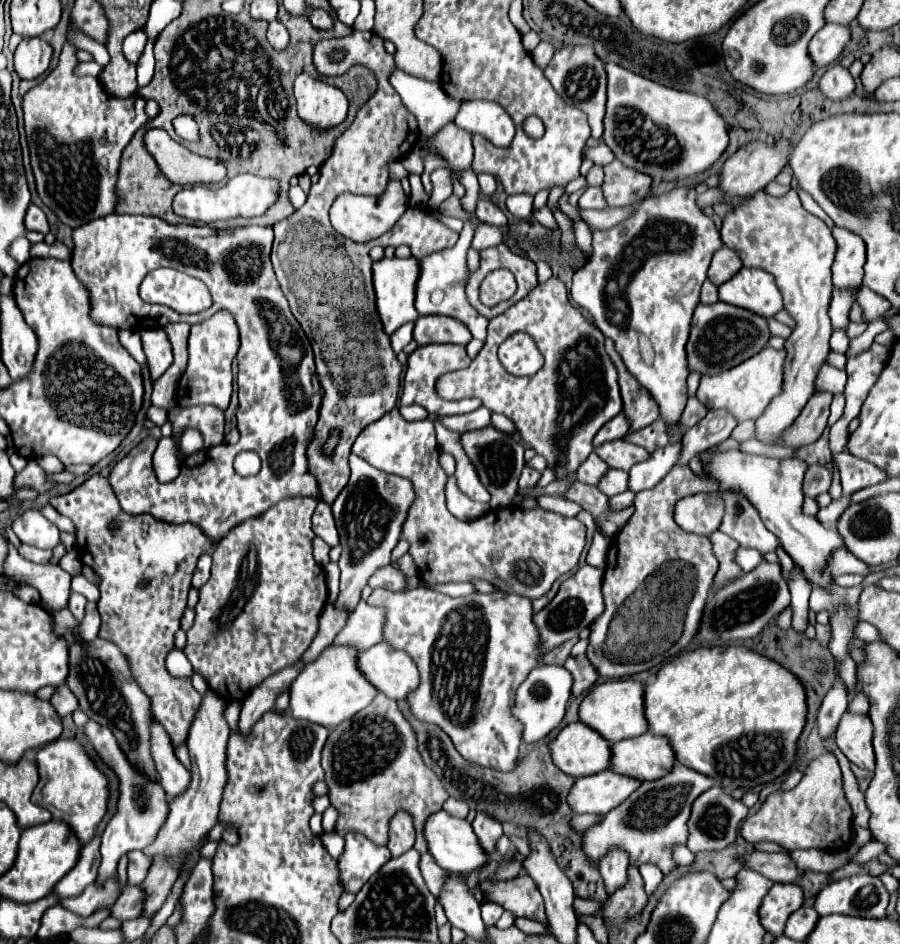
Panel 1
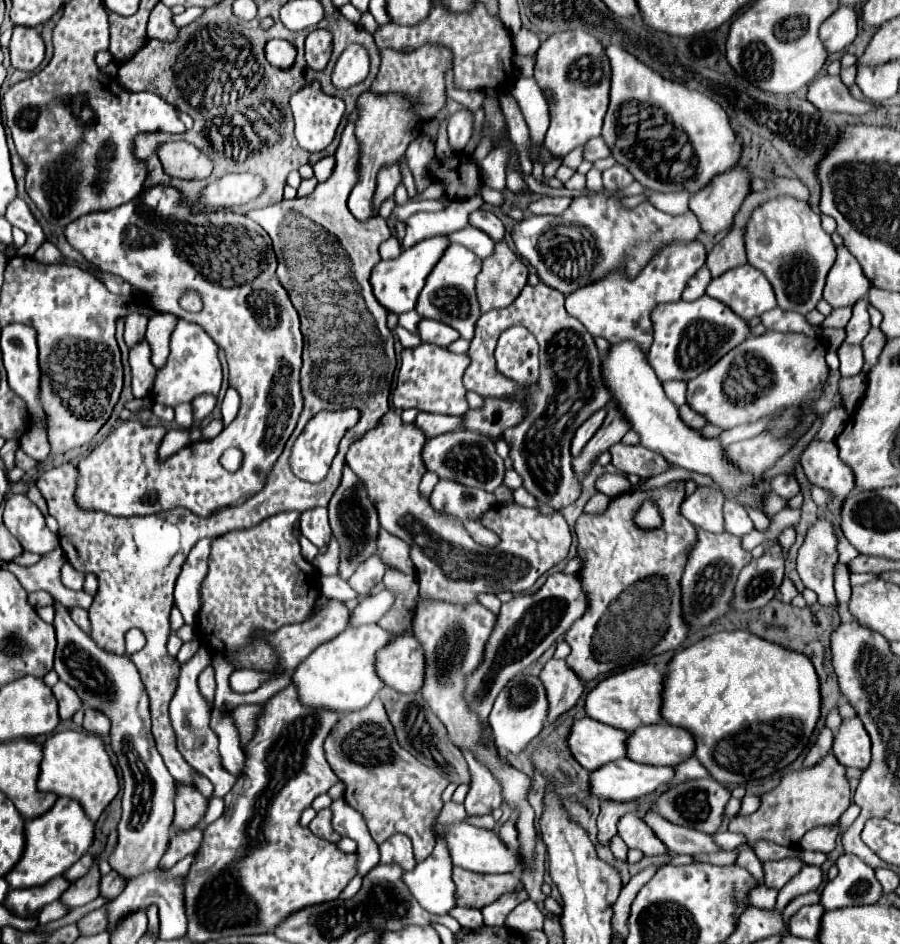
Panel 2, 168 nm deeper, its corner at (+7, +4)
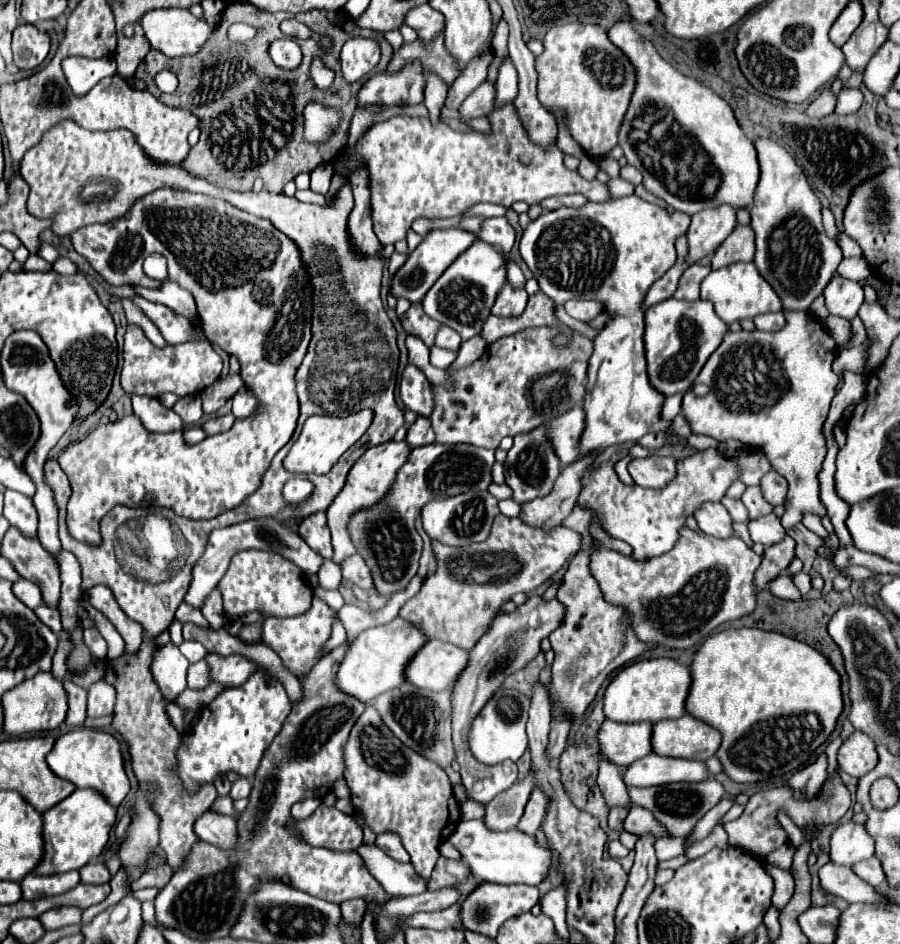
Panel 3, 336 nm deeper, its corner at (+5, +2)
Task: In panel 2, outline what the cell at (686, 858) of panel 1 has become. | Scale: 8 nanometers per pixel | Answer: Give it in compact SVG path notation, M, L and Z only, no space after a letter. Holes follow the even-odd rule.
M629 813L629 817L619 821L619 833L627 847L639 849L643 855L663 855L667 851L661 841L657 841L655 833L635 813Z

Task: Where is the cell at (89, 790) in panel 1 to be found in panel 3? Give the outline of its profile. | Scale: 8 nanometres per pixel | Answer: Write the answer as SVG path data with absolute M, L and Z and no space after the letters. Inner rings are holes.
M77 729L77 731L57 737L53 749L47 755L47 765L57 777L71 781L79 789L93 789L101 793L115 807L125 799L125 795L131 789L129 779L123 769L123 757L121 757L119 743L107 731Z

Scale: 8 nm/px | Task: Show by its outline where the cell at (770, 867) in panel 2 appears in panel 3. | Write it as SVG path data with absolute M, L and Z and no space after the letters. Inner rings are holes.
M757 857L757 859L763 863L763 867L767 869L767 873L771 873L771 877L775 881L773 905L777 909L783 909L789 903L789 899L793 897L793 891L795 891L793 875L787 873L787 871L783 871L783 869L779 869L779 867L775 867L775 865L771 865L771 863L767 863L767 857Z

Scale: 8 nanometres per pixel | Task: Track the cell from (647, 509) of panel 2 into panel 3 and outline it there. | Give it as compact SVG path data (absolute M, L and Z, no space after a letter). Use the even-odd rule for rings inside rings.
M705 449L679 459L677 477L661 489L643 489L637 485L627 487L619 481L613 465L603 463L599 469L587 469L579 503L597 513L609 535L627 541L633 547L633 559L641 561L671 551L679 539L679 529L685 525L685 517L693 515L693 511L705 501L723 499L727 489L739 481L739 475L741 467L719 449Z

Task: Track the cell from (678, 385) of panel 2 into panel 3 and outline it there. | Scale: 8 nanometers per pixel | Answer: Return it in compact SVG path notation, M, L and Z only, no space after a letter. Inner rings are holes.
M673 395L671 399L665 399L665 405L663 405L663 413L661 417L665 419L673 419L679 411L681 411L681 401L683 401L683 395Z

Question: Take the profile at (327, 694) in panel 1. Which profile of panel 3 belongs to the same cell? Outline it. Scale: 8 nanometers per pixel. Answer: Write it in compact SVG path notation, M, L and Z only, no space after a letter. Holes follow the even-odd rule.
M401 617L393 619L387 625L363 631L357 639L347 643L345 657L335 673L335 687L339 687L339 691L343 691L345 695L361 699L361 703L369 703L379 693L395 689L405 681L403 669L425 641L427 637Z

